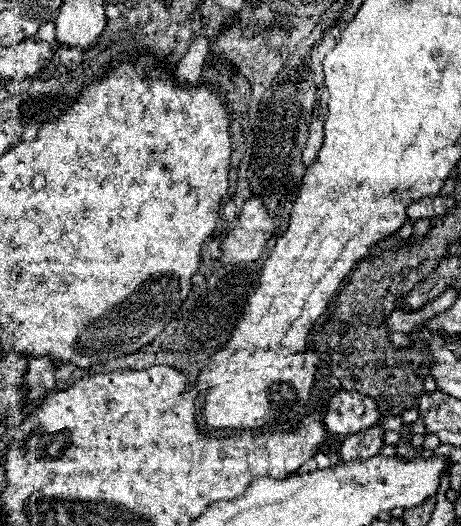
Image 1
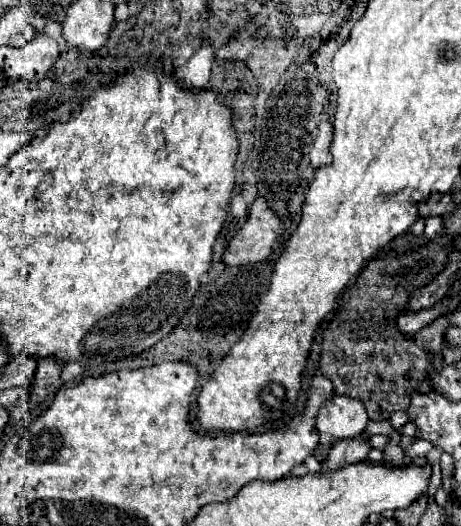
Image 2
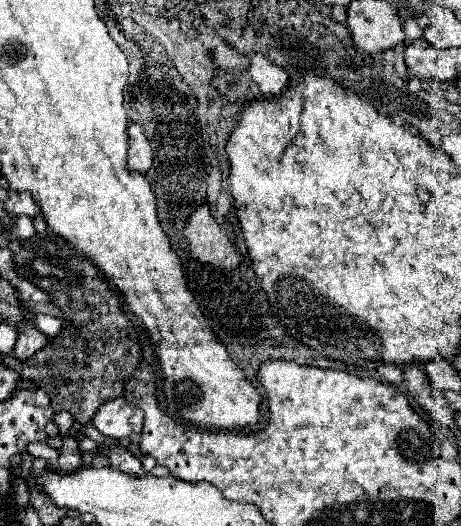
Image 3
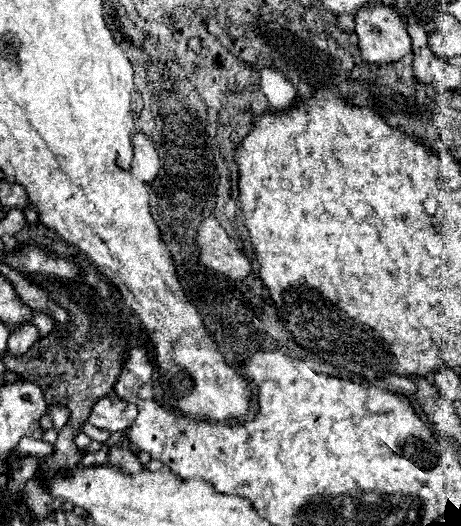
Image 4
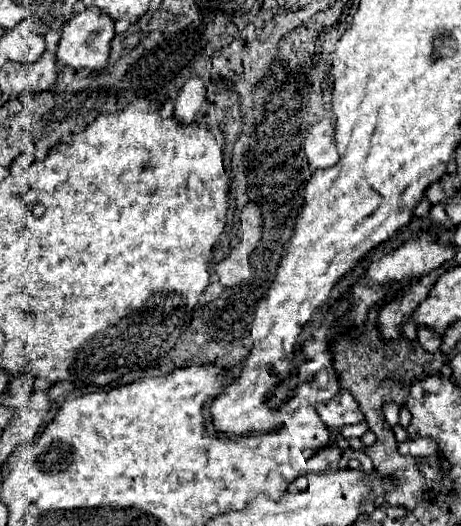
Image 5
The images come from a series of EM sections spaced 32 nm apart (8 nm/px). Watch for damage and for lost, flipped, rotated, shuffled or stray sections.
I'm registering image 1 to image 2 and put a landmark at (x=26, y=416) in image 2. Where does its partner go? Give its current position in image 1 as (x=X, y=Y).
(x=16, y=418)

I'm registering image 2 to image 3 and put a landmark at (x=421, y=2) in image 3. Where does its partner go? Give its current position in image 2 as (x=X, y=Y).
(x=39, y=2)

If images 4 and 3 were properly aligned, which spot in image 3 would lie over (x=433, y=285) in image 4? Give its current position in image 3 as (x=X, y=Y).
(x=427, y=278)

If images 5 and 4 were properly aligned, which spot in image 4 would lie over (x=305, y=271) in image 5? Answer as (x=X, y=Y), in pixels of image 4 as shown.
(x=146, y=274)

